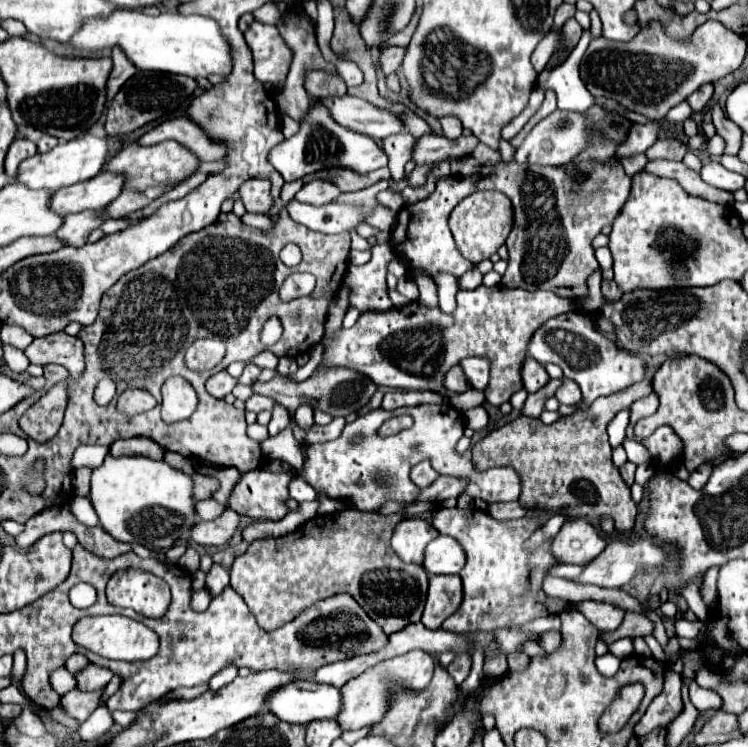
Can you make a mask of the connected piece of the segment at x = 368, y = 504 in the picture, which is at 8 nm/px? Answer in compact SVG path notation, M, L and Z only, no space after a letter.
M420 404L406 408L406 414L414 418L414 426L390 438L380 438L376 434L382 422L392 418L392 412L378 408L356 418L352 424L346 424L338 440L320 446L308 446L308 460L304 464L302 478L314 490L326 492L331 498L351 498L358 510L373 512L392 500L412 502L418 494L418 486L414 486L408 476L410 468L422 460L430 460L438 474L468 479L471 489L466 489L464 493L473 498L479 497L487 504L518 500L520 480L513 468L492 468L488 470L489 474L482 474L468 458L454 450L456 442L464 436L462 412L448 406Z

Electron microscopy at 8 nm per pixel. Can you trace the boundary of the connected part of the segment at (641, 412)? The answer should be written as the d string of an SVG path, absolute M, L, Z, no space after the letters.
M652 392L650 396L646 396L646 398L636 400L636 402L630 406L630 426L628 426L628 430L626 430L626 436L630 440L635 440L634 426L638 420L644 418L644 416L652 416L656 410L658 410L658 398L656 398L654 392Z

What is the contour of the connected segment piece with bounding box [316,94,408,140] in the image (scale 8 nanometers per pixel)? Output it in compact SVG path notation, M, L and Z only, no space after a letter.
M348 94L342 98L320 98L316 100L322 106L328 108L328 112L332 114L332 118L354 132L366 134L370 138L382 140L388 134L398 134L398 132L406 132L408 128L388 110L380 110L376 106L372 106L366 100L360 98L348 98Z

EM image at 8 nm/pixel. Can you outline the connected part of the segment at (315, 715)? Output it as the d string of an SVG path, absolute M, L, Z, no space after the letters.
M296 680L296 682L290 682L288 686L278 686L276 690L272 690L272 694L268 694L264 704L268 712L276 714L280 720L288 724L308 724L312 720L336 718L336 714L340 712L340 706L342 706L340 690L328 684L318 684L314 680Z

